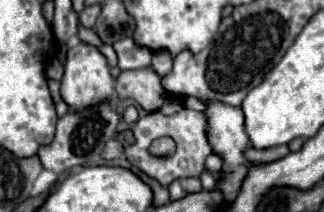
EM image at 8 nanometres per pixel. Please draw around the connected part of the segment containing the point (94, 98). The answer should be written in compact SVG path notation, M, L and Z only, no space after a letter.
M76 44L66 54L64 78L62 78L62 100L68 104L70 112L82 112L90 106L110 102L114 96L114 80L110 76L106 58L98 52L98 48L88 44Z

